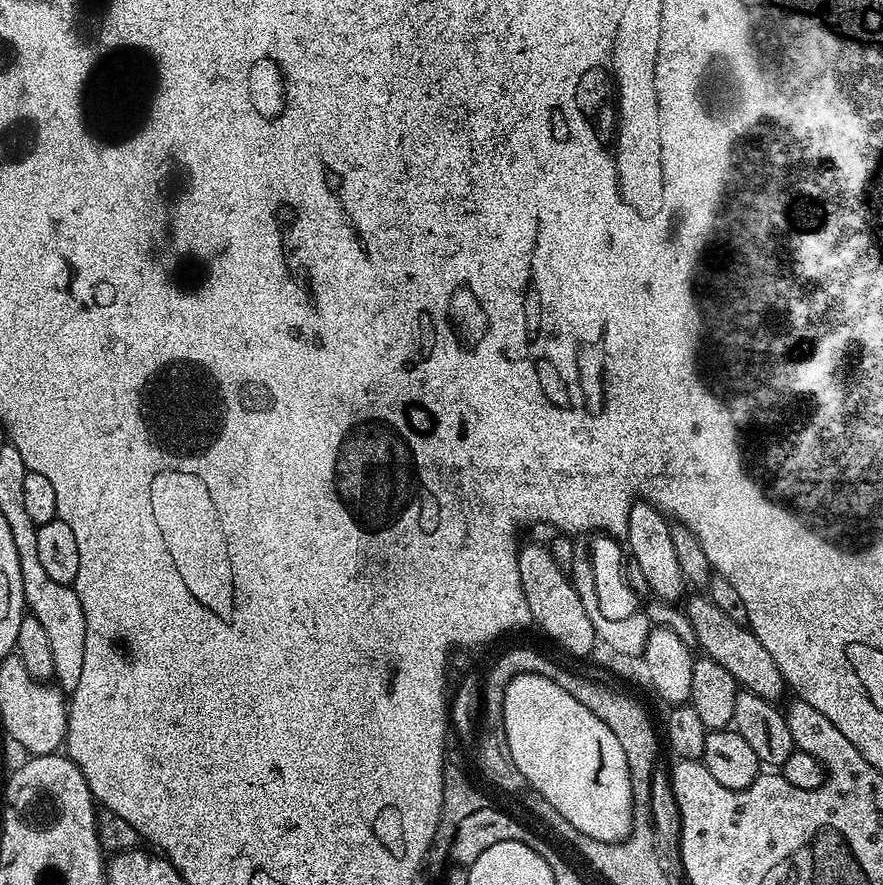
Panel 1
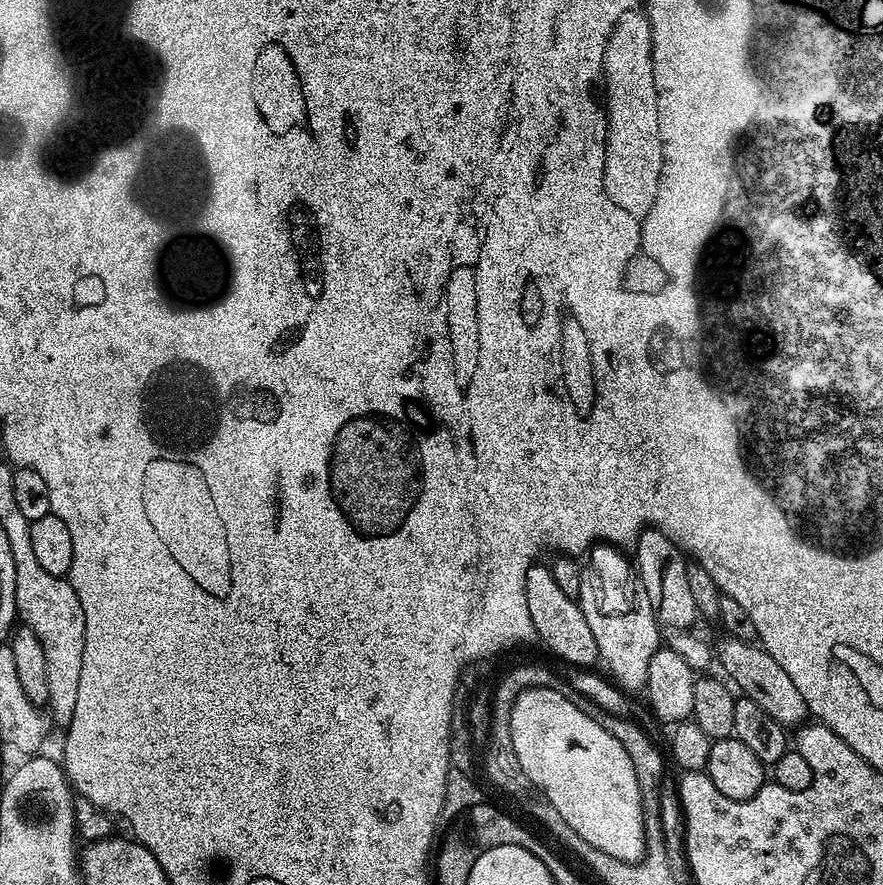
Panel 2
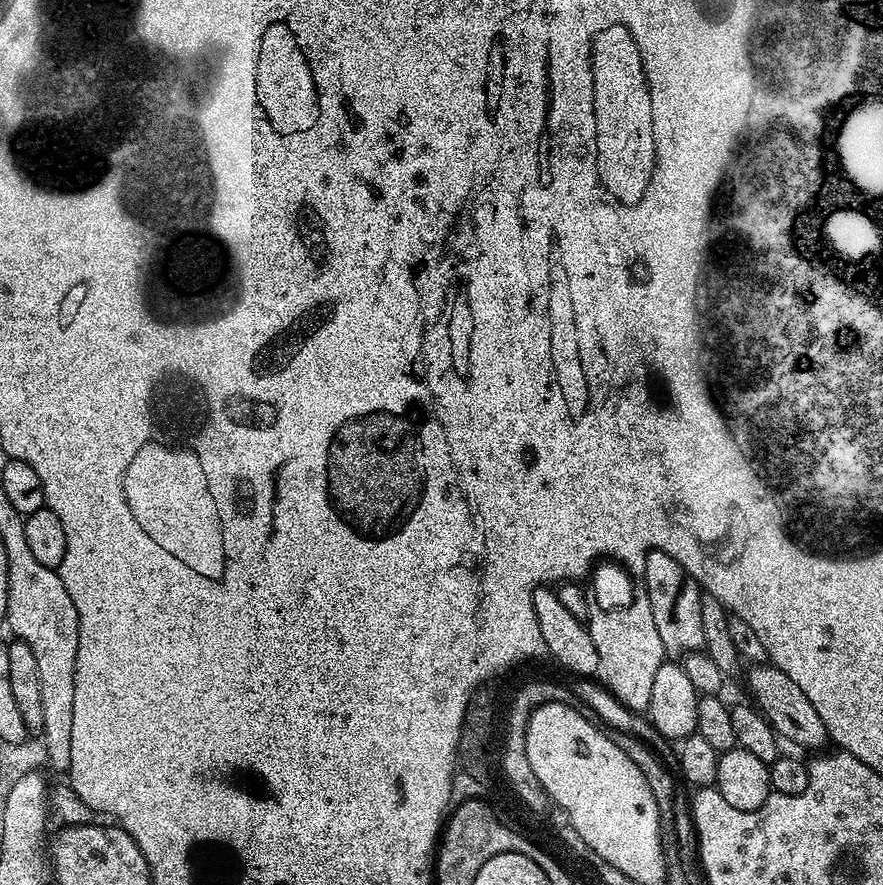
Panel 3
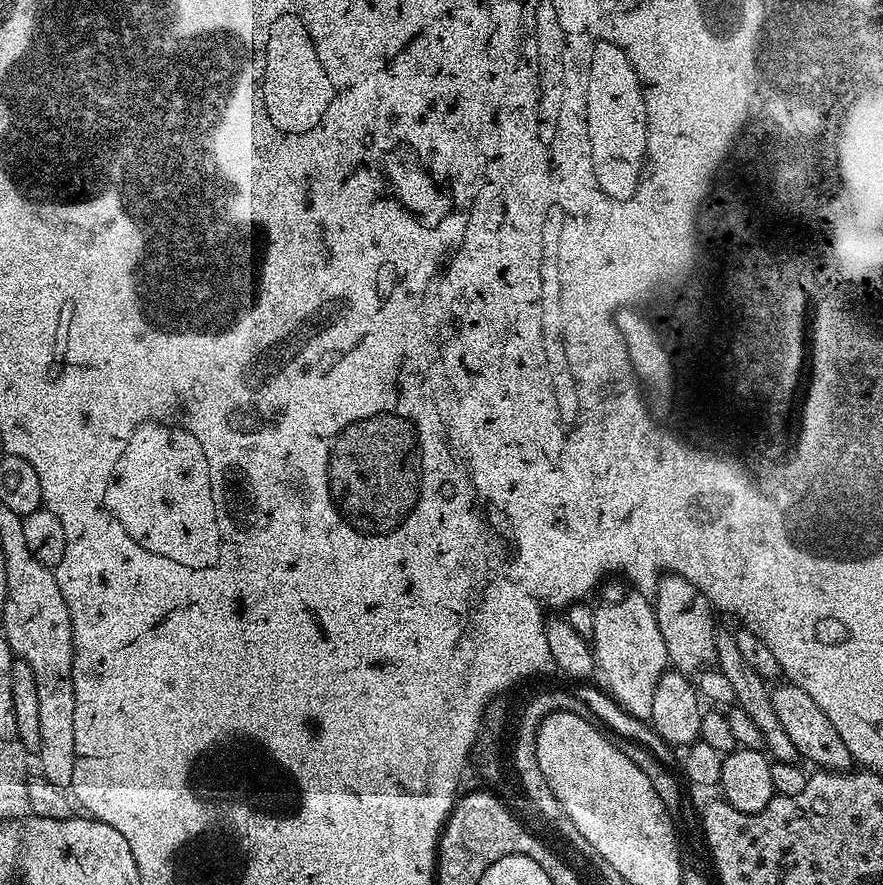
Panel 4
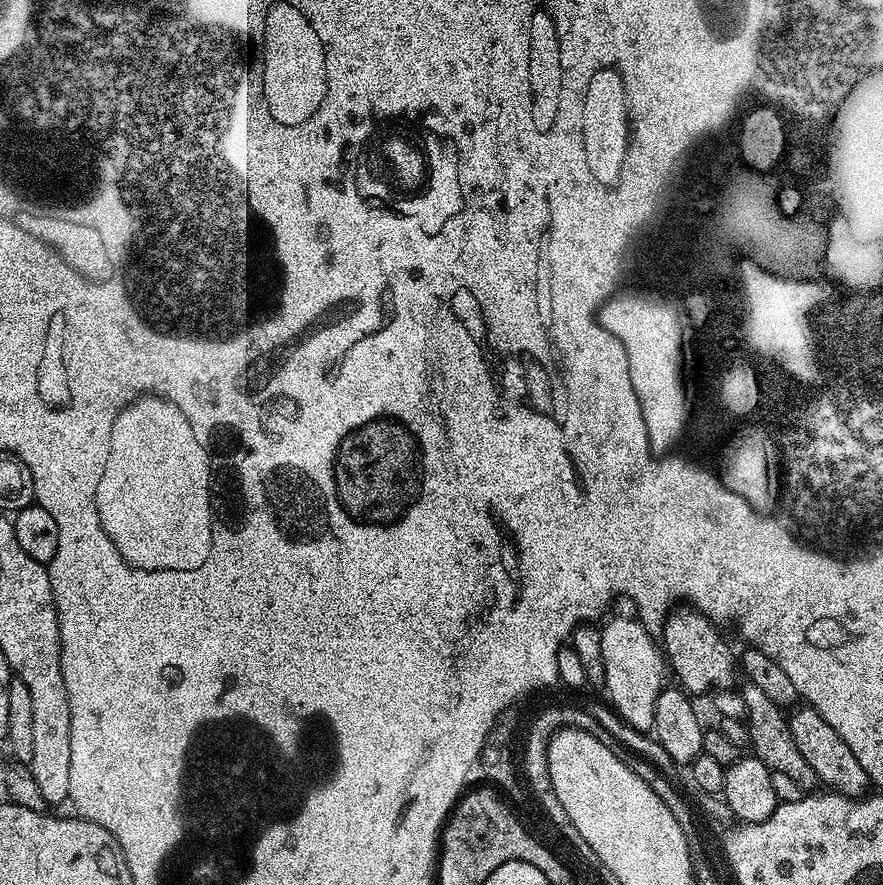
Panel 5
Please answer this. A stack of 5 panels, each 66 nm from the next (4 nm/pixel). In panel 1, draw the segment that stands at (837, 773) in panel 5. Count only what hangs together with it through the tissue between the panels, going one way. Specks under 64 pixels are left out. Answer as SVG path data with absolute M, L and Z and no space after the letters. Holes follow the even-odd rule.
M707 595L690 596L687 597L689 600L686 613L694 628L698 648L704 651L701 653L707 659L718 662L718 666L730 670L730 674L743 691L758 694L758 698L779 701L779 696L786 692L784 675L782 670L778 670L778 662L770 658L766 646L758 642L751 628L734 622L734 618L722 614L722 610L718 610L718 606Z

